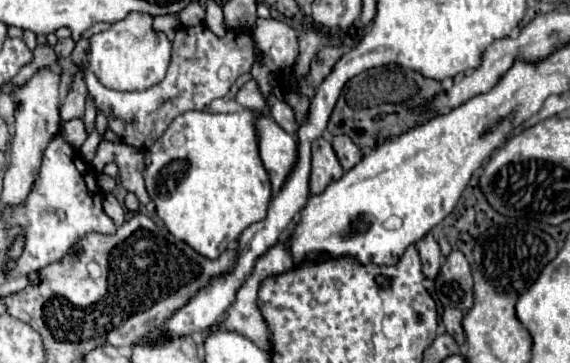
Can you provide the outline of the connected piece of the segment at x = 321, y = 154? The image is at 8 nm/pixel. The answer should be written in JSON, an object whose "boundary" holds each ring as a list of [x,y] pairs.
{"boundary":[[[316,138],[312,142],[312,178],[310,178],[310,194],[322,194],[322,190],[342,178],[344,170],[334,154],[332,142],[326,138]]]}

